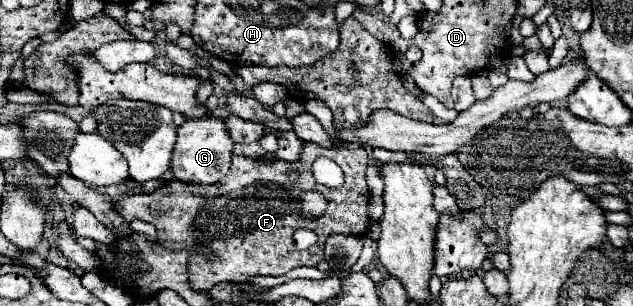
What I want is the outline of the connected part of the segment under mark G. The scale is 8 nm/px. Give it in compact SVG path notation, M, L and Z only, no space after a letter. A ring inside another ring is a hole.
M206 116L200 120L186 120L178 128L178 140L172 152L170 168L174 172L174 178L186 184L216 184L230 170L232 148L234 148L234 142L226 132L224 120L212 118L212 116Z

